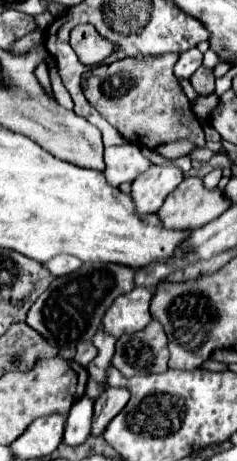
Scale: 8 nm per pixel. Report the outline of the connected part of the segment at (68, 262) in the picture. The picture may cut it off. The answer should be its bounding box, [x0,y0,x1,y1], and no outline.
[47,254,83,276]

